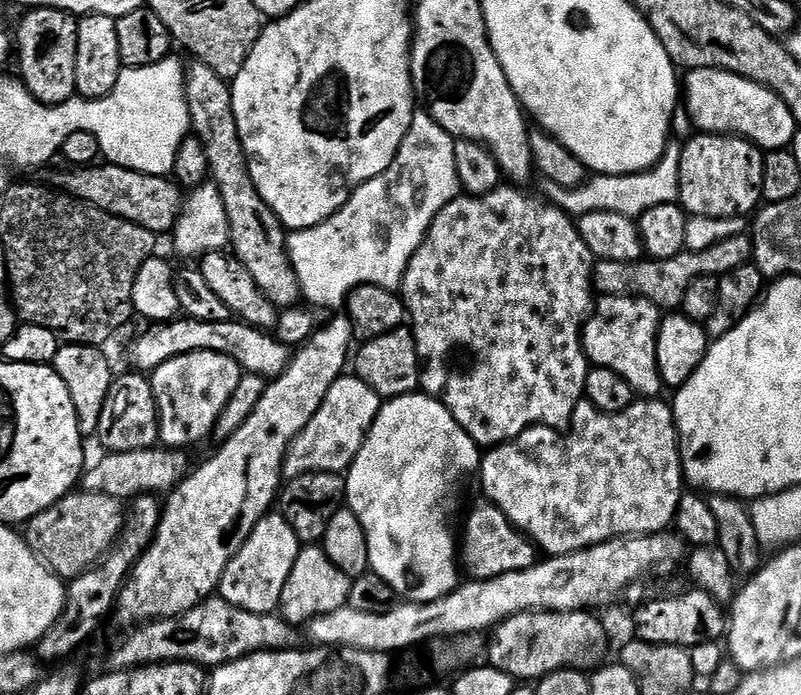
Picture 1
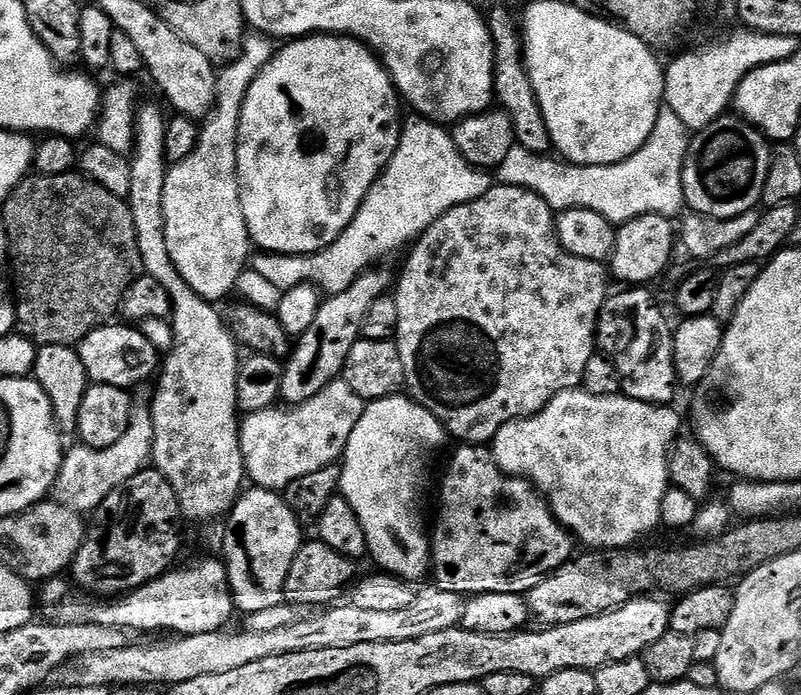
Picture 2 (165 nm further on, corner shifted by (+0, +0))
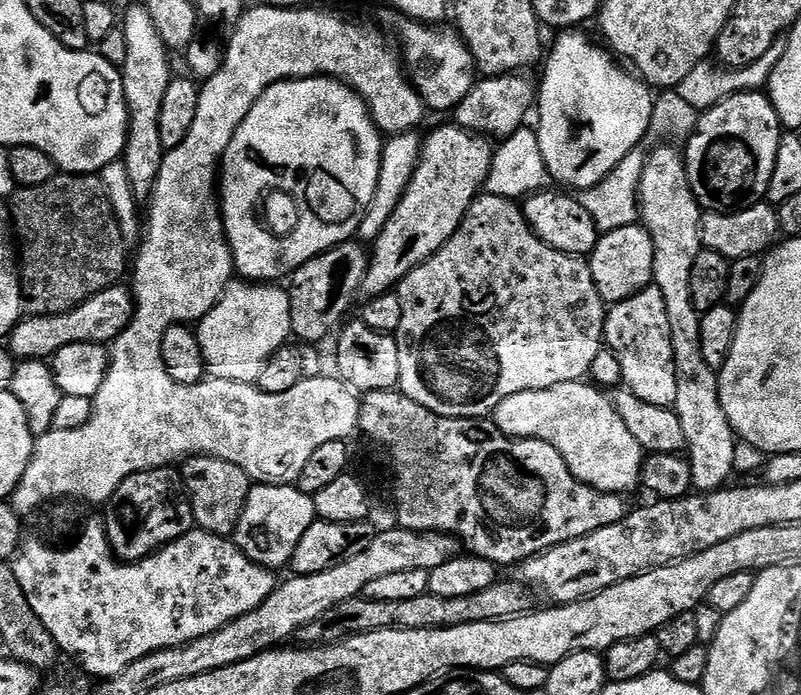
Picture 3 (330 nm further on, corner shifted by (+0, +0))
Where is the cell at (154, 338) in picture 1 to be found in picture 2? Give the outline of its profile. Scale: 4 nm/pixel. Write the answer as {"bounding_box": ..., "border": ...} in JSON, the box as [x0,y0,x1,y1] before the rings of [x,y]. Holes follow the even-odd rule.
{"bounding_box":[78,322,162,390],"border":[[[128,322],[116,323],[101,324],[99,328],[86,334],[86,338],[80,340],[78,351],[92,384],[132,390],[135,389],[135,384],[150,379],[152,375],[153,379],[157,375],[162,364],[162,352],[150,338],[146,338],[146,334],[140,332],[139,327]]]}

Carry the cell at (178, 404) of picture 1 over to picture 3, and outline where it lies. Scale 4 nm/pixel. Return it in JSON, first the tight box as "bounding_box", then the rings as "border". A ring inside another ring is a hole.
{"bounding_box":[182,456,250,537],"border":[[[194,456],[183,461],[182,475],[188,497],[192,499],[195,527],[199,531],[209,532],[215,536],[231,537],[246,506],[250,487],[246,470],[226,460],[219,460],[218,457]]]}

